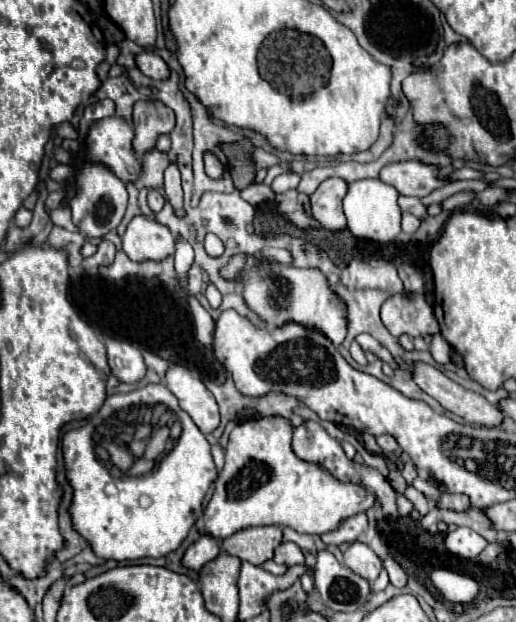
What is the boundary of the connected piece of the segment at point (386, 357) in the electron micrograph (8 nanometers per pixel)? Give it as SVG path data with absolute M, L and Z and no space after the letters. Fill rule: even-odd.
M362 333L362 335L358 335L358 337L356 337L356 341L360 343L360 347L362 347L362 351L364 351L364 353L372 353L374 357L378 357L378 359L386 361L388 365L392 365L392 367L400 367L400 365L396 365L396 363L394 363L394 359L392 359L392 355L388 353L388 349L386 349L386 347L382 347L382 345L372 337L372 335Z

